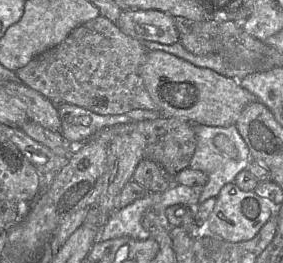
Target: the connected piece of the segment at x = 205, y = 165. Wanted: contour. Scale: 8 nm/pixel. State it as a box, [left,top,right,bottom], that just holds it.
[189,123,251,203]

